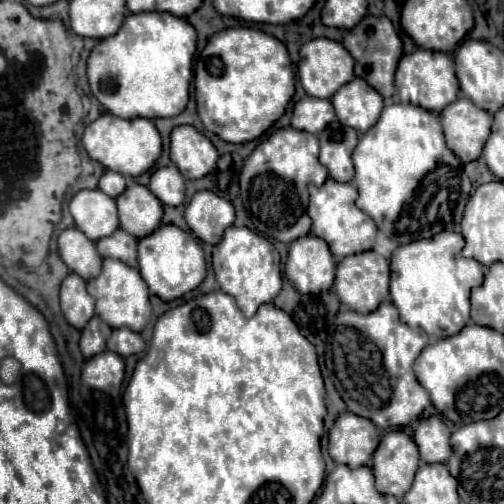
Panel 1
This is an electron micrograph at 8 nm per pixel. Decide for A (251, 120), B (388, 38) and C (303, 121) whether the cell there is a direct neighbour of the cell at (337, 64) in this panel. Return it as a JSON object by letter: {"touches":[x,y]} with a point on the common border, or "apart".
{"A":{"touches":[295,71]},"B":{"touches":[351,57]},"C":{"touches":[318,97]}}

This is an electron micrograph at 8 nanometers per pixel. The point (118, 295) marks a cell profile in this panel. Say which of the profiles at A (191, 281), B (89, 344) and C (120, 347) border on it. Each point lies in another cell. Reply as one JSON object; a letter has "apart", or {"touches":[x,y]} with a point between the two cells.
{"A":{"touches":[143,280]},"B":{"touches":[100,318]},"C":{"touches":[128,328]}}

